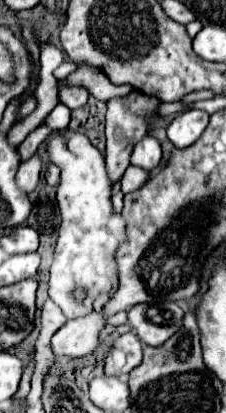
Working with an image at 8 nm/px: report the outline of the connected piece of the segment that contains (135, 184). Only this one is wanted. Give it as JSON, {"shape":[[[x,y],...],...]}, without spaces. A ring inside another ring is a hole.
{"shape":[[[129,166],[129,168],[125,170],[123,178],[121,178],[121,192],[127,194],[127,192],[133,192],[133,190],[141,188],[141,184],[145,184],[147,178],[149,178],[149,174],[147,174],[145,170],[141,170],[141,168],[131,168],[131,166]]]}

